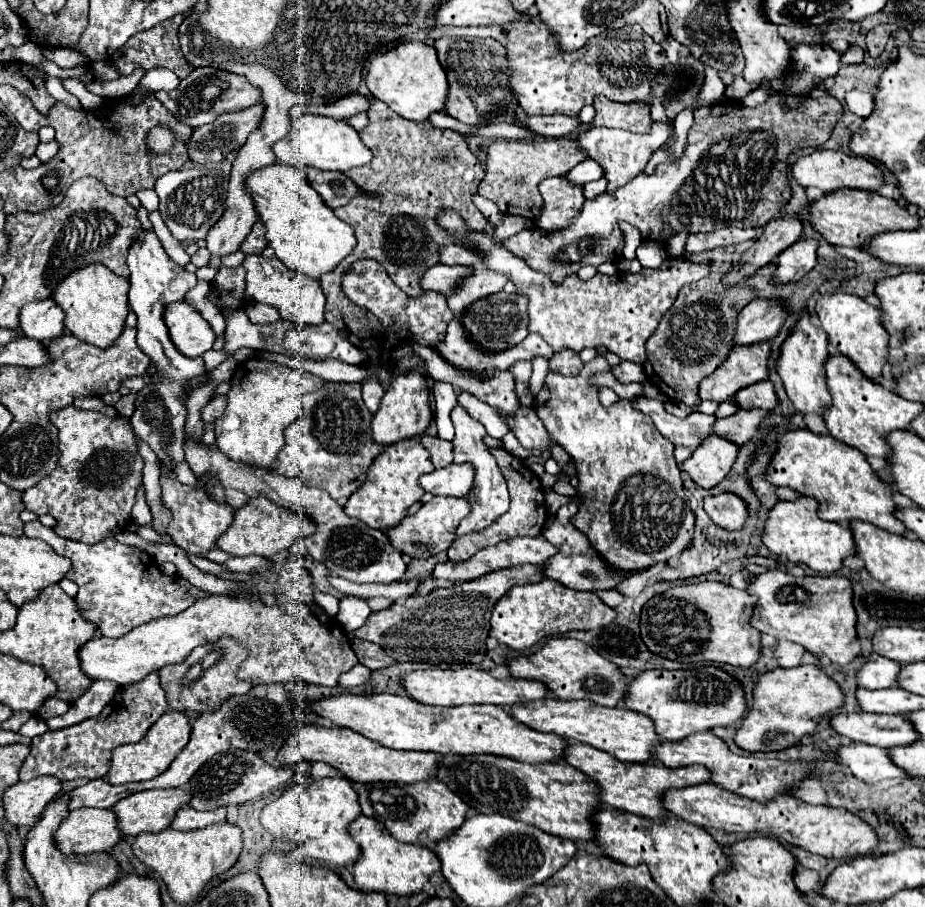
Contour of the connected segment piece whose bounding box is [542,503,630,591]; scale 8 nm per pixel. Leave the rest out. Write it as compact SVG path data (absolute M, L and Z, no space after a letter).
M574 503L564 505L564 507L558 509L556 521L544 525L542 535L560 549L560 553L558 553L556 557L552 557L552 561L548 561L548 563L544 565L546 577L556 579L556 581L560 581L562 585L566 585L566 587L570 587L570 589L576 589L576 591L616 589L626 577L630 577L630 573L624 573L622 569L610 567L610 565L596 553L596 549L592 547L592 543L588 541L588 537L586 537L582 531L578 531L570 521L566 521L566 515L576 515L576 511L578 511L578 505L574 505Z

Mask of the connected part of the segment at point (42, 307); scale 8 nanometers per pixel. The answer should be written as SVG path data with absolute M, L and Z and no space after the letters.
M52 297L42 301L32 301L20 311L20 325L26 337L38 341L52 341L64 333L66 313L58 307Z

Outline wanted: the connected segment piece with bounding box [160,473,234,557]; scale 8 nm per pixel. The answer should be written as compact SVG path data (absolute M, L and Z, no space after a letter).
M166 473L160 475L160 485L162 485L162 499L172 509L174 517L168 527L168 535L174 539L174 543L196 557L202 557L208 551L216 549L218 537L222 537L234 521L234 509L230 505L218 505L216 501L212 501L204 487L182 485L176 479L170 479Z

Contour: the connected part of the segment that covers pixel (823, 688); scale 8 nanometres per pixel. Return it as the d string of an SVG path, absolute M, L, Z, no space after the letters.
M800 665L792 669L778 667L760 675L754 689L754 703L742 721L736 743L744 751L780 751L798 745L804 737L812 737L820 719L844 709L844 689L816 665Z

